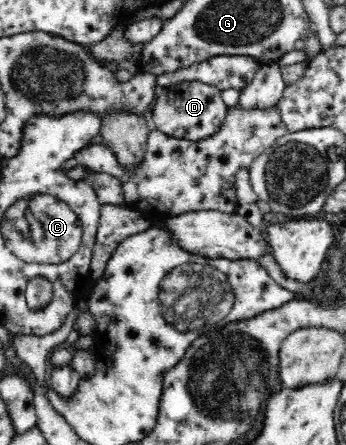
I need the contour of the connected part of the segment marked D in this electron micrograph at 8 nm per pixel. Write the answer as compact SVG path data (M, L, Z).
M180 81L159 89L151 108L153 123L158 131L170 137L199 141L215 137L223 129L227 105L218 87L200 81Z

